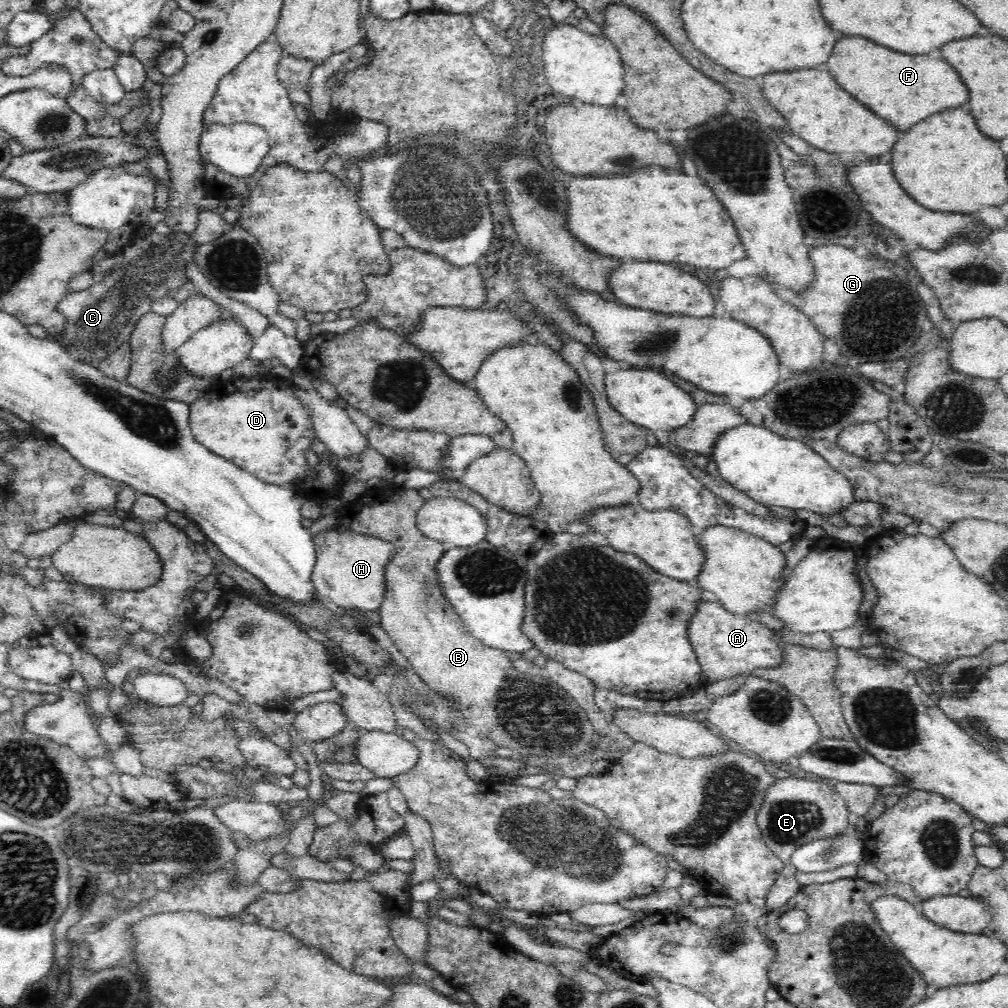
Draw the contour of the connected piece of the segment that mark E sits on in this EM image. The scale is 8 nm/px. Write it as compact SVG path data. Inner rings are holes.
M778 778L776 784L770 788L762 810L758 812L758 827L762 831L765 844L769 846L780 860L784 861L784 870L778 877L770 892L765 896L767 912L776 910L786 904L798 891L801 885L794 879L797 869L791 865L791 856L800 848L806 847L814 840L824 838L838 838L849 832L850 811L847 802L827 783L804 780L804 778Z

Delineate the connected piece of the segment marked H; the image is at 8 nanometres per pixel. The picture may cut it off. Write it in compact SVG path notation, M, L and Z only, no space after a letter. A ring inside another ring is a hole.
M325 530L313 535L315 562L310 581L316 592L328 597L334 605L360 611L379 611L383 604L387 587L387 567L396 556L396 546L388 540L358 534L352 530Z

